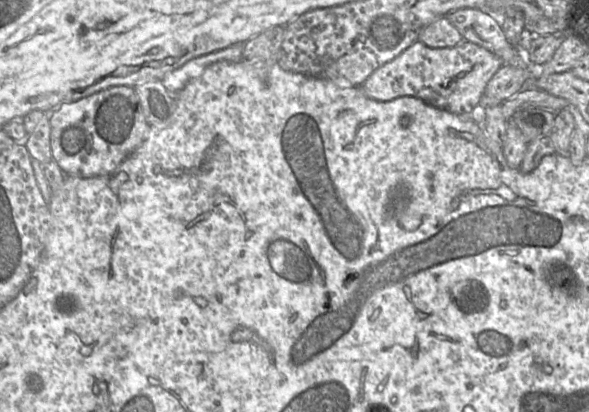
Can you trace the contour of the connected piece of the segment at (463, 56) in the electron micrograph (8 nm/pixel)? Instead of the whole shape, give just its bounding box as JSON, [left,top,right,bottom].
[358,40,503,115]

